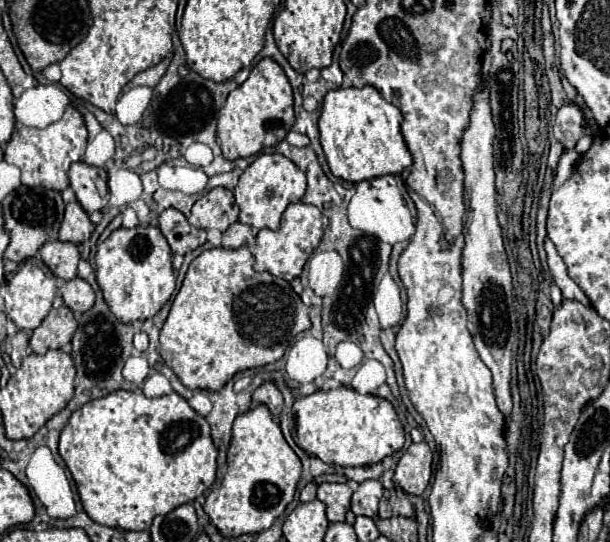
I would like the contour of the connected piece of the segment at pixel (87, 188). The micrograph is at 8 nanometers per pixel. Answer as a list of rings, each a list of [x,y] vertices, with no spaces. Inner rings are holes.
[[[73,163],[69,169],[71,189],[77,195],[77,201],[87,213],[101,211],[109,200],[108,190],[97,190],[96,179],[99,178],[99,168],[87,163]]]

